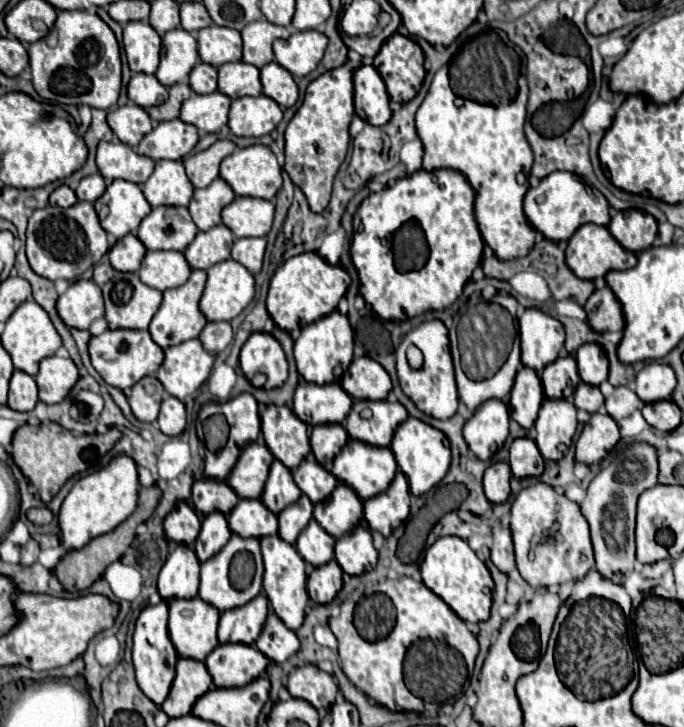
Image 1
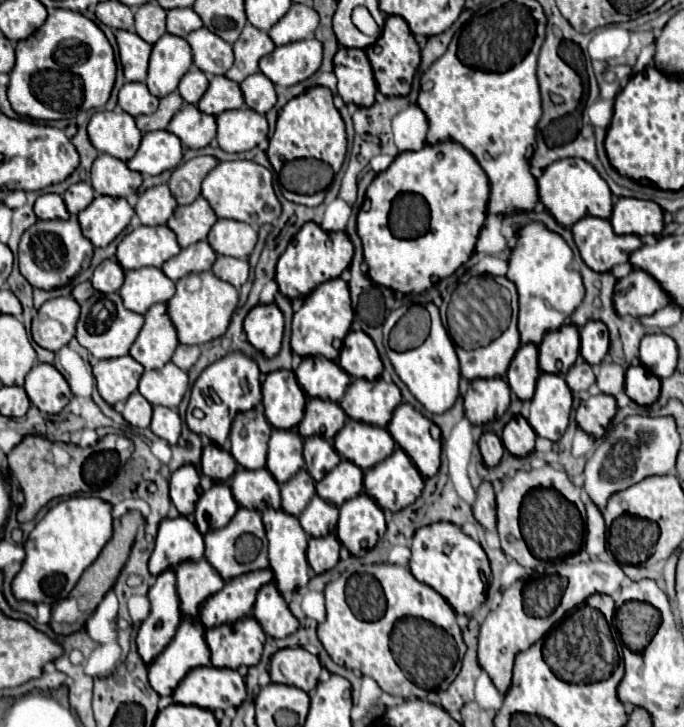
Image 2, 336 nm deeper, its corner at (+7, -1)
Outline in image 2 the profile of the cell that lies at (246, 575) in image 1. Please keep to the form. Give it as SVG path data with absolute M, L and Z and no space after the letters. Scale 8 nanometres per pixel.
M240 508L236 512L236 516L232 518L232 522L228 522L228 526L214 530L214 532L208 532L204 536L204 544L206 544L204 558L212 564L212 568L218 572L218 576L222 580L232 580L242 574L268 568L268 556L266 556L268 542L266 542L264 524L262 524L258 510Z

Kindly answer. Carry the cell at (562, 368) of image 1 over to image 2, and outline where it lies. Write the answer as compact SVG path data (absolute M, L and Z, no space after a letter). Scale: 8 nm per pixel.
M566 324L554 332L548 332L538 346L538 364L542 372L566 376L574 366L580 350L578 328Z

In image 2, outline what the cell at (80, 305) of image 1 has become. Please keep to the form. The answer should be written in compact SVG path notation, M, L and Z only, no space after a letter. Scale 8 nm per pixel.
M60 296L44 302L32 320L32 338L46 350L60 350L76 334L80 304L72 296Z

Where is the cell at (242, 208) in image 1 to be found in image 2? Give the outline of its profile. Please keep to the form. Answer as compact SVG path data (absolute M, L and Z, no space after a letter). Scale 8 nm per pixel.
M220 218L208 234L208 242L218 254L234 258L248 258L256 246L256 240L258 232L250 224L224 218Z

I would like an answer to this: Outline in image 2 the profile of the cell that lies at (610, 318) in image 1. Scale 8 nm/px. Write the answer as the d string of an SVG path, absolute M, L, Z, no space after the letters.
M632 270L626 278L616 282L614 296L612 296L614 308L620 316L652 316L654 312L668 306L668 296L648 274L642 270Z

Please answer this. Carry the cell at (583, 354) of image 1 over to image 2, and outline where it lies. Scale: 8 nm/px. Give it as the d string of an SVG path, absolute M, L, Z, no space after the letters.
M592 320L580 330L580 354L590 364L596 366L608 354L608 328L604 322Z

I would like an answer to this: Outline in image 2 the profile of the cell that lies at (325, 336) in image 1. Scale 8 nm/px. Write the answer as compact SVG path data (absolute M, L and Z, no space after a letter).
M328 280L320 284L308 298L304 298L300 310L294 314L292 322L292 352L302 358L326 358L336 360L338 350L332 346L334 340L344 340L350 332L354 312L350 304L350 292L344 280Z

